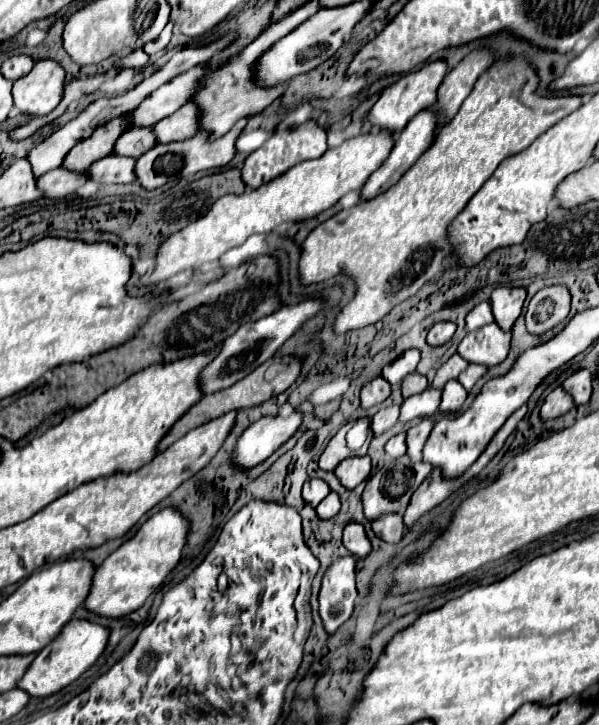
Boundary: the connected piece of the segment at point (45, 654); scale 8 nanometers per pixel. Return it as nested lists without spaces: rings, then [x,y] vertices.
[[[71,620],[69,624],[63,626],[59,636],[37,654],[37,658],[33,660],[33,664],[29,666],[29,670],[25,672],[25,676],[17,686],[29,692],[31,696],[41,698],[59,692],[61,688],[75,682],[85,670],[89,670],[99,660],[99,656],[105,652],[109,644],[109,636],[111,630],[101,624],[95,624],[91,620]]]

